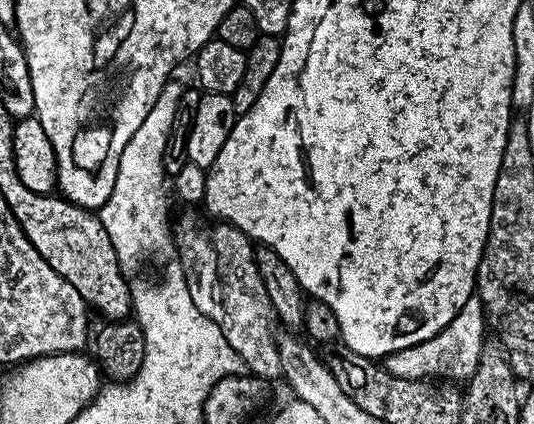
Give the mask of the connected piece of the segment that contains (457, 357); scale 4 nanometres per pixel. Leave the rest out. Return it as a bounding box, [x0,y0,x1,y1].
[384,296,487,379]

